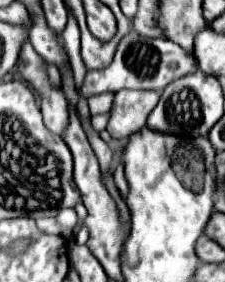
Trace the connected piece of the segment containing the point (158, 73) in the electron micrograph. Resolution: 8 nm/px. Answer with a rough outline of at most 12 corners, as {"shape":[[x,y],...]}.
{"shape":[[127,34],[111,66],[89,70],[83,96],[161,92],[197,70],[167,38]]}

